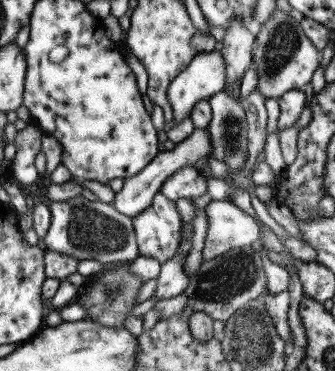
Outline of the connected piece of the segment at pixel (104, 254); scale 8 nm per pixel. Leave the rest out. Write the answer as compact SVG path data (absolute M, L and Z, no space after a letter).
M82 196L60 202L51 202L50 225L42 238L45 249L56 251L78 261L93 259L103 264L131 263L140 256L131 218L119 213L111 204L89 201Z

